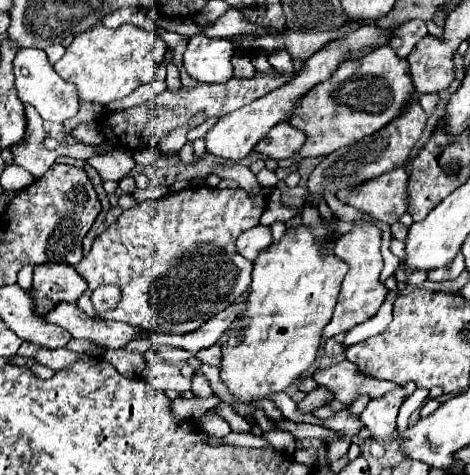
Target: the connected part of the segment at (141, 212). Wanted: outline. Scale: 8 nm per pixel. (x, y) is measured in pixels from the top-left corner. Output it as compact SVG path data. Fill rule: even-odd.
M199 185L193 189L169 193L161 199L143 201L123 211L121 217L95 239L91 251L75 267L77 273L87 281L87 289L79 297L77 307L83 309L87 315L111 319L111 321L123 321L129 325L139 325L155 333L161 333L161 331L191 333L199 329L207 319L211 319L211 315L217 315L219 311L235 303L249 287L253 263L243 259L237 253L235 239L243 231L259 225L259 217L263 209L265 209L263 195L251 197L243 189L219 189L219 187L213 189L213 187ZM103 283L119 285L121 301L115 309L97 313L93 309L91 293Z

